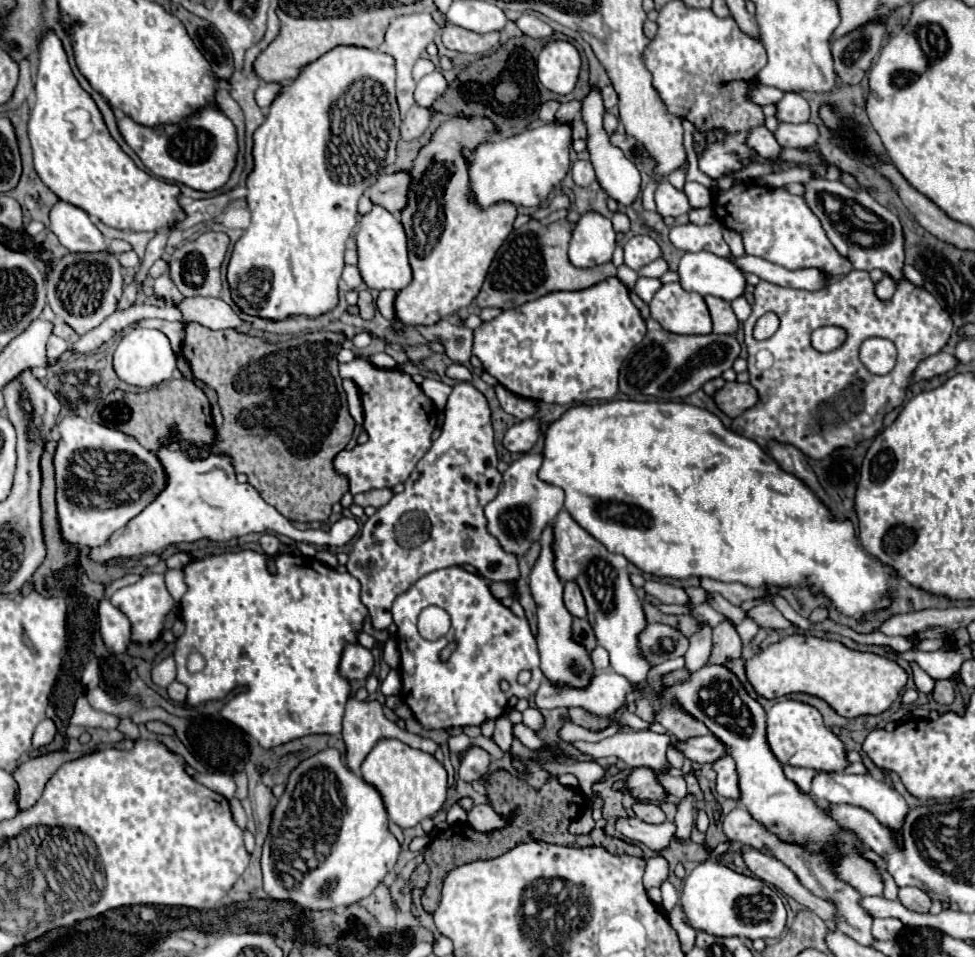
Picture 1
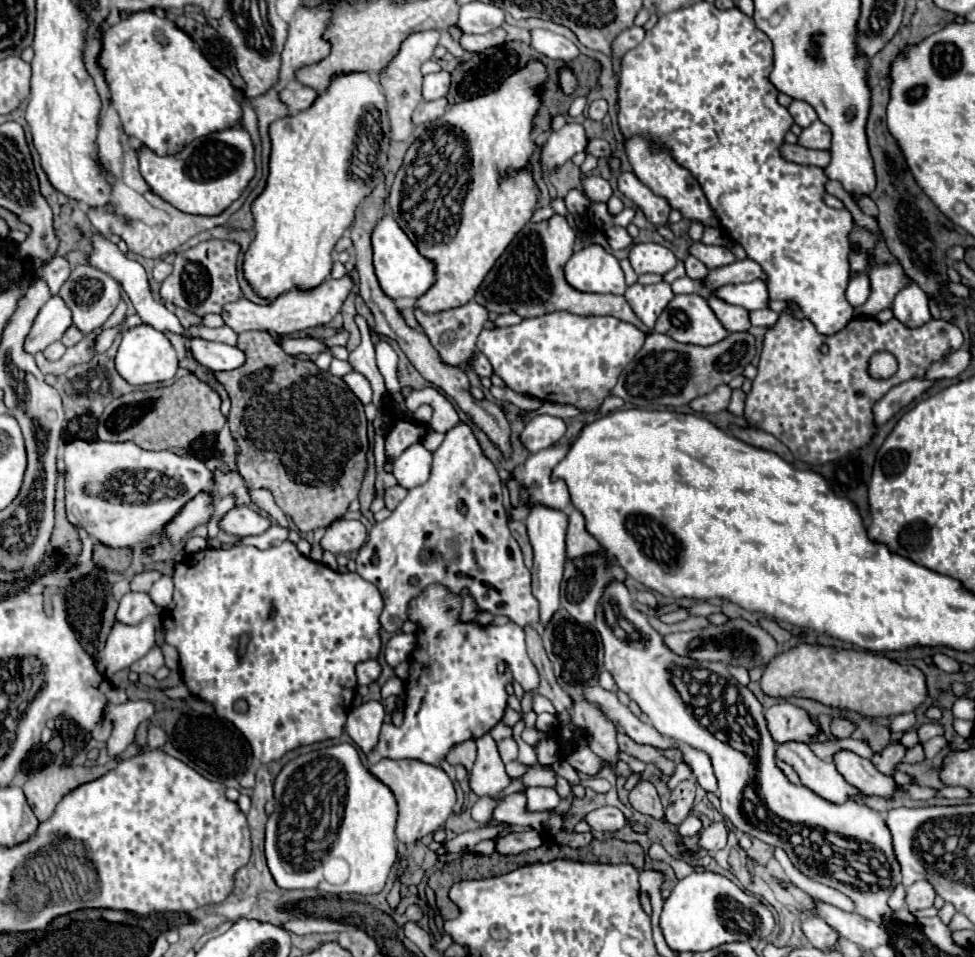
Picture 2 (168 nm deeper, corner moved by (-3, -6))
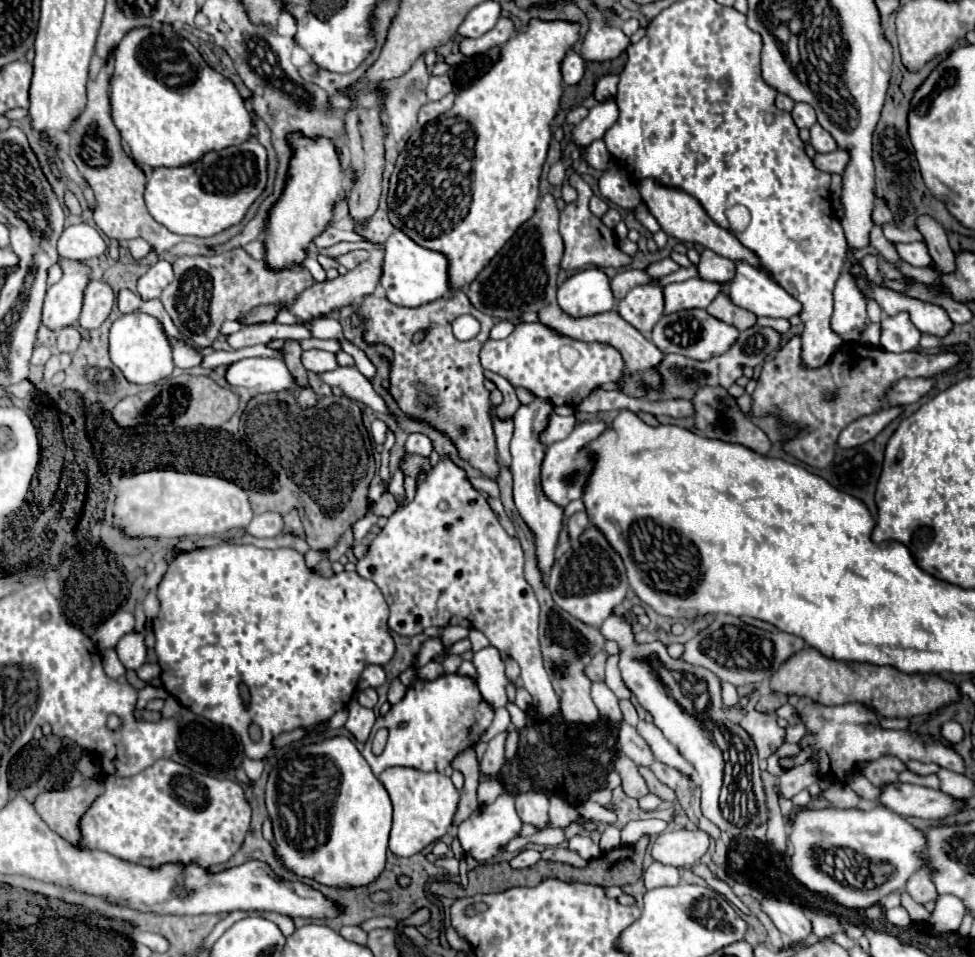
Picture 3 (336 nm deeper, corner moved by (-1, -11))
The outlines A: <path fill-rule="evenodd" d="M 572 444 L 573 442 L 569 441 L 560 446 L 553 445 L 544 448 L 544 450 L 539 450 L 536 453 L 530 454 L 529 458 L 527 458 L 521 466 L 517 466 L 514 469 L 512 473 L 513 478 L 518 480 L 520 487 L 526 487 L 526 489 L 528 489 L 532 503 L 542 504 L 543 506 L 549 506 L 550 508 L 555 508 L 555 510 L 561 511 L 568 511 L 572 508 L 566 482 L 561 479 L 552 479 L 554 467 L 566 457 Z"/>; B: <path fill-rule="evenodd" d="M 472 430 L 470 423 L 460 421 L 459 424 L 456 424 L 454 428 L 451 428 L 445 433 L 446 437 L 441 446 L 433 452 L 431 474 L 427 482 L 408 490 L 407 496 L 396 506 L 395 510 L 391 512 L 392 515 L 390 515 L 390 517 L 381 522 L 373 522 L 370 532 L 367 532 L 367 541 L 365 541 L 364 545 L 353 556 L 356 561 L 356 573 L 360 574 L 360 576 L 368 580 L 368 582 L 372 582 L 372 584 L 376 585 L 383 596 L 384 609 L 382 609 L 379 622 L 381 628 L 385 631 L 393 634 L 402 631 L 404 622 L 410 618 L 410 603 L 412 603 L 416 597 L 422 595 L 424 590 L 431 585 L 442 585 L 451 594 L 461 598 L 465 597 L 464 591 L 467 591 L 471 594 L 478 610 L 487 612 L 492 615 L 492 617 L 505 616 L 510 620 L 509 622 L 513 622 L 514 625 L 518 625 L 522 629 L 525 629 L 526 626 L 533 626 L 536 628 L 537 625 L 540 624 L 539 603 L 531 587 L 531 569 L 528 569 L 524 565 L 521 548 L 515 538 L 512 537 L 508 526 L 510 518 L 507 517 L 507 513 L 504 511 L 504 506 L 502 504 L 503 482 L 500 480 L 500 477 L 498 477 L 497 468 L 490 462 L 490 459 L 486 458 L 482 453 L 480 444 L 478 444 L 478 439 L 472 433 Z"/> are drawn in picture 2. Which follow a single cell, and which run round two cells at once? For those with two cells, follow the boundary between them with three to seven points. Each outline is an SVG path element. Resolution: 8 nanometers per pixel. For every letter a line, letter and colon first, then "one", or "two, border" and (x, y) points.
A: one
B: one

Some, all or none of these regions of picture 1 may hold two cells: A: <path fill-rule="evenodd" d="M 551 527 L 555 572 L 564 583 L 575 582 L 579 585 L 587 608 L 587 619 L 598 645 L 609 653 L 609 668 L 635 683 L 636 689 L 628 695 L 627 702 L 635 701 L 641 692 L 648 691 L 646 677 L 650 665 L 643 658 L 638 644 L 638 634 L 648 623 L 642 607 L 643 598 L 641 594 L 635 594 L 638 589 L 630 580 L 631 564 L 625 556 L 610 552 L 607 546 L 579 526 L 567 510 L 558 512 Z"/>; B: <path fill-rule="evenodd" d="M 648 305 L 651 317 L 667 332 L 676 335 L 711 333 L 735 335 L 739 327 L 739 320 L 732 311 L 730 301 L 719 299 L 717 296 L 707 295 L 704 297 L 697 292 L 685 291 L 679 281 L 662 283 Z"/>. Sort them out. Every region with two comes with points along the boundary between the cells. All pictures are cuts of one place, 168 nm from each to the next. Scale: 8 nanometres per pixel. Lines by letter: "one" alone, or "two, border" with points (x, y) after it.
A: one
B: two, border (704, 297), (703, 299), (711, 320), (712, 332)

